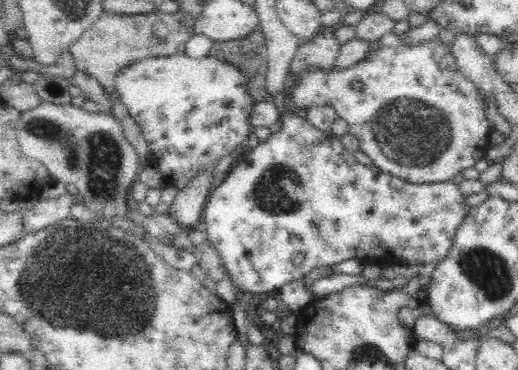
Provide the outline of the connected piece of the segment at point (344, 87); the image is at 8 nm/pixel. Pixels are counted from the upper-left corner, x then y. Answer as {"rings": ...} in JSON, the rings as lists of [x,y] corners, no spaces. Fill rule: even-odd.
{"rings":[[[395,31],[376,38],[369,53],[363,60],[348,67],[323,68],[315,65],[303,69],[296,79],[288,82],[288,106],[297,113],[309,108],[330,105],[336,118],[344,120],[348,134],[357,137],[362,152],[383,172],[388,172],[415,184],[431,184],[446,181],[455,174],[469,167],[475,161],[485,158],[488,136],[492,131],[487,119],[487,99],[483,91],[467,79],[455,62],[451,44],[445,44],[439,37],[427,42],[412,44]],[[360,80],[364,84],[362,91],[357,91],[352,84]]]}

